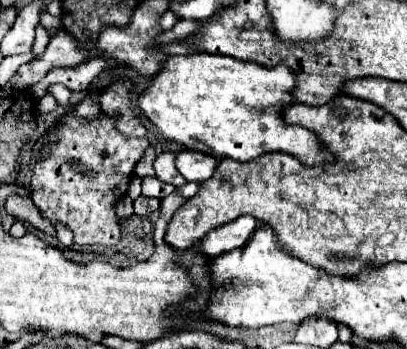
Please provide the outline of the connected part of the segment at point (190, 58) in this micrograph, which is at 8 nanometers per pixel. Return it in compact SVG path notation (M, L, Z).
M209 53L175 55L163 63L159 73L151 79L149 87L139 95L137 107L159 129L165 141L179 143L187 149L195 149L213 155L217 159L229 157L235 161L251 161L269 151L283 151L299 157L307 165L333 161L331 153L323 149L323 145L317 141L317 137L311 131L283 123L281 109L293 103L291 97L293 87L295 87L295 77L291 69L287 69L285 65L263 67L253 61L241 61L229 55L209 55Z

